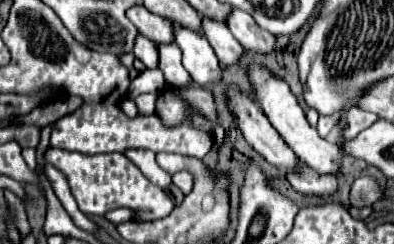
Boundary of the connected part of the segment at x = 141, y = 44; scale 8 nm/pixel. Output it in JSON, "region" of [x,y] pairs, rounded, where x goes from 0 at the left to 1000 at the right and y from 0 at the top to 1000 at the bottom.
{"region":[[[348,143],[338,217],[343,217],[348,242],[358,242],[368,258],[373,283],[393,283],[398,275],[398,184],[383,160],[373,160],[363,143]]]}

